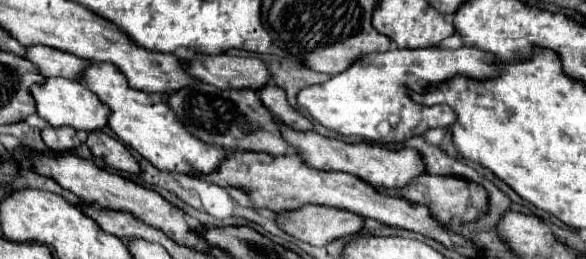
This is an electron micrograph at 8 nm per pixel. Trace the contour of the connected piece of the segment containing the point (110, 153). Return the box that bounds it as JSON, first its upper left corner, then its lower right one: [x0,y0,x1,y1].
[87,132,141,174]

